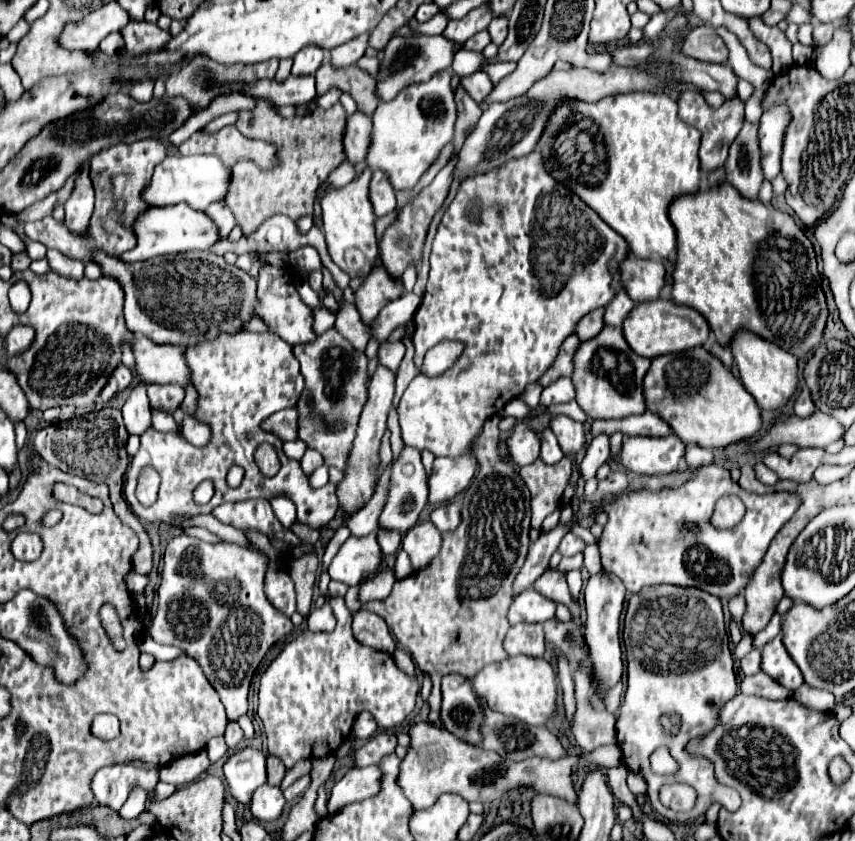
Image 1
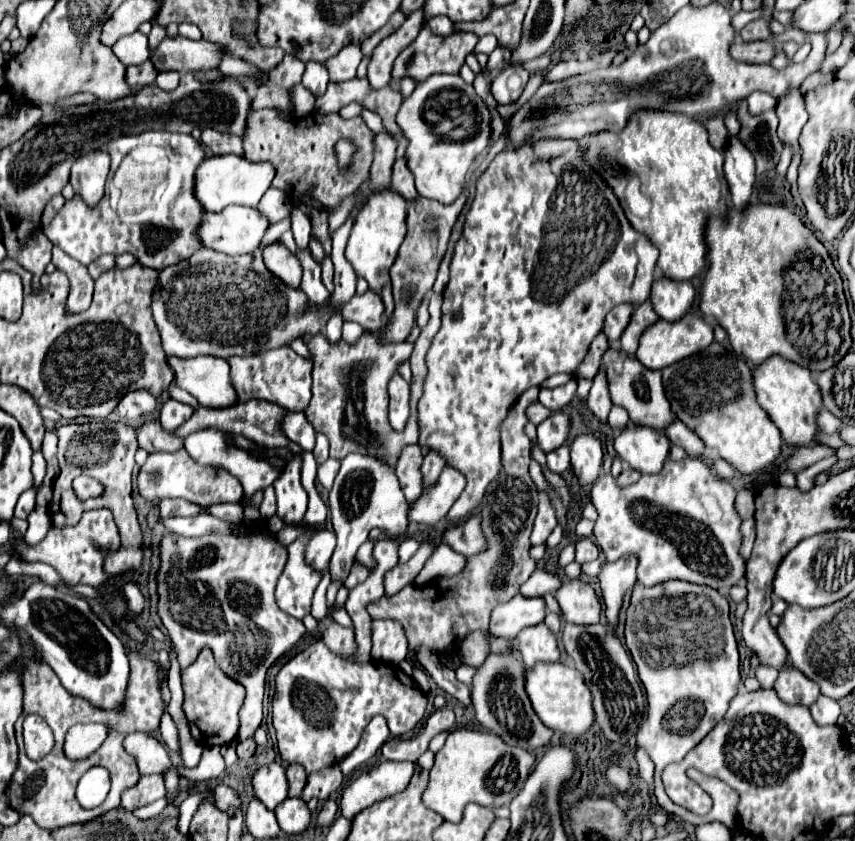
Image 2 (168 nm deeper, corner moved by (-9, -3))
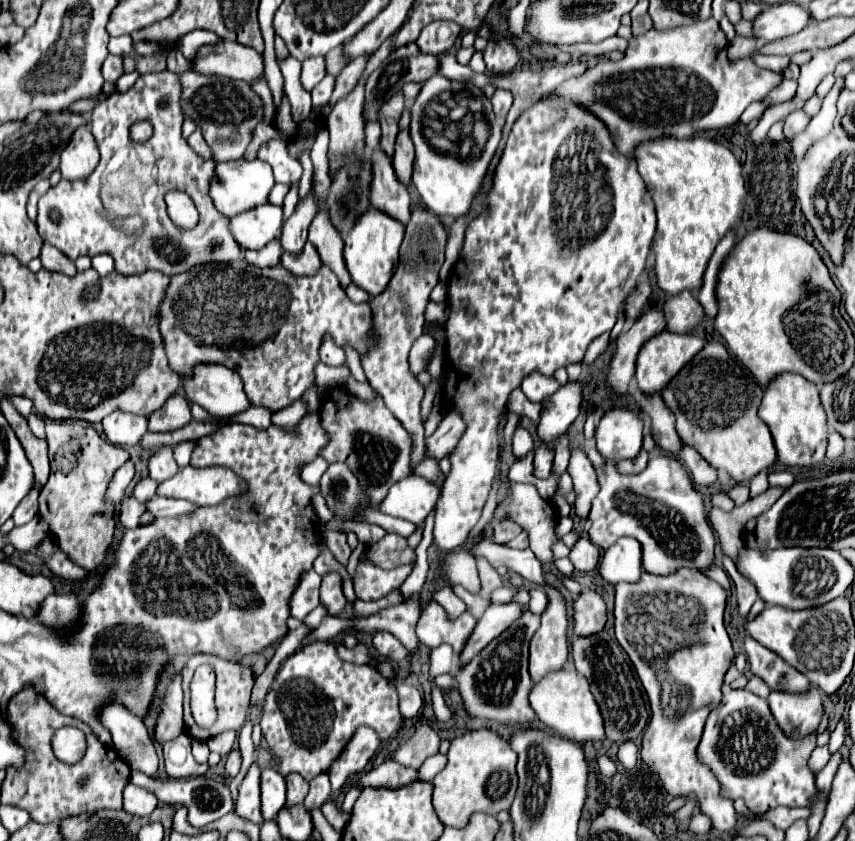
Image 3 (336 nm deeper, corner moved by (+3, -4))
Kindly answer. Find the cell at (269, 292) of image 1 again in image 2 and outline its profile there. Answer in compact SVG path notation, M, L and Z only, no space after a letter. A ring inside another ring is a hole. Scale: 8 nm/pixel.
M272 242L264 246L262 252L264 252L264 264L270 272L280 276L280 280L284 280L288 286L300 288L302 266L296 254L288 252L288 248L284 248L280 242Z

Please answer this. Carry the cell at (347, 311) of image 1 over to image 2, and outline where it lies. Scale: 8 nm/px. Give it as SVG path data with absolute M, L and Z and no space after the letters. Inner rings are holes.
M324 256L324 260L322 260L322 282L324 282L324 286L326 286L328 292L332 292L332 288L334 288L332 278L334 278L332 260L330 260L330 256Z

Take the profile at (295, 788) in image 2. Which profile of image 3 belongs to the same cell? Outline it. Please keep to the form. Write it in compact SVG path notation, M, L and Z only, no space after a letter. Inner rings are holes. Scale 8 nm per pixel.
M288 775L286 777L286 785L288 785L288 793L286 793L286 803L288 805L296 805L302 803L306 793L308 793L308 781L304 781L300 775Z

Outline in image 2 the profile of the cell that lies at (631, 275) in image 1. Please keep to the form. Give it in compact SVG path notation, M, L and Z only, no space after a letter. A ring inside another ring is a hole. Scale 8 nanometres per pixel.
M662 278L658 282L654 282L652 286L652 304L656 308L656 314L668 322L676 322L680 320L682 316L686 316L694 304L694 298L696 298L696 290L692 286L692 282L680 282L676 284L674 280L668 280L668 278Z

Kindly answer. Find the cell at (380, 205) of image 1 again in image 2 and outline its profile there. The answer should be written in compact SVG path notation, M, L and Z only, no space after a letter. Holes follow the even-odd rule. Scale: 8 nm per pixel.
M398 158L396 164L394 164L392 188L394 188L394 192L402 194L408 202L418 196L416 186L414 186L414 176L412 176L412 172L410 172L408 166L406 166L406 158Z

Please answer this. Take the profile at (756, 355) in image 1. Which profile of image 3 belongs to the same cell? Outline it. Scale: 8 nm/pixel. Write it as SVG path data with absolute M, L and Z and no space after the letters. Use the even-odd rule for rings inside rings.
M780 373L780 377L766 387L758 413L760 419L768 423L780 463L788 467L808 467L824 459L828 429L816 385L804 381L804 377L796 377L796 373Z

